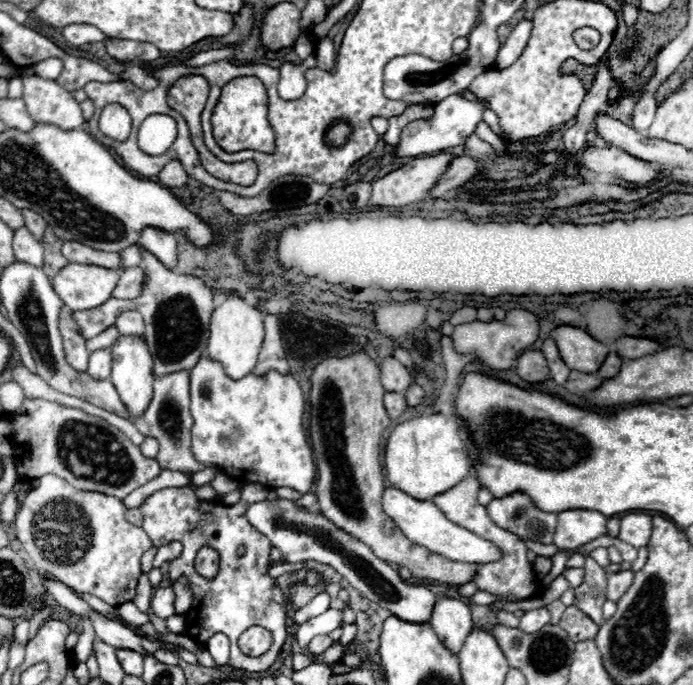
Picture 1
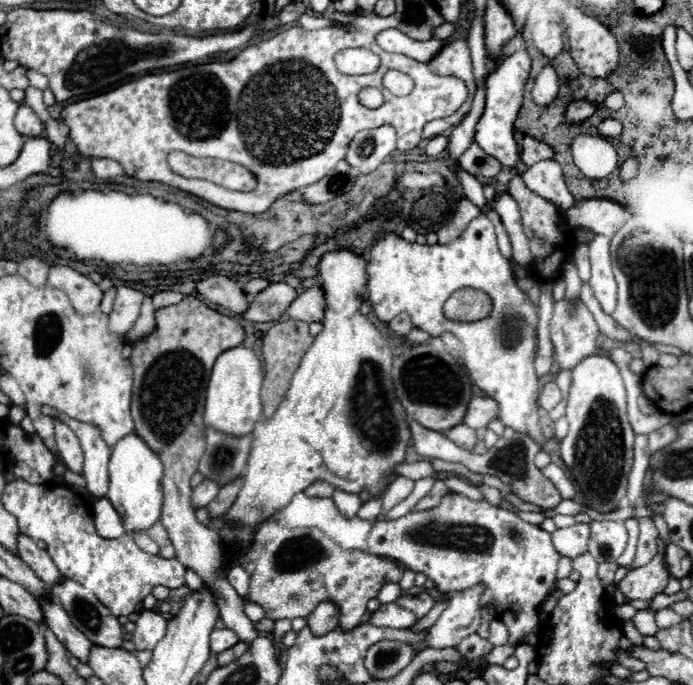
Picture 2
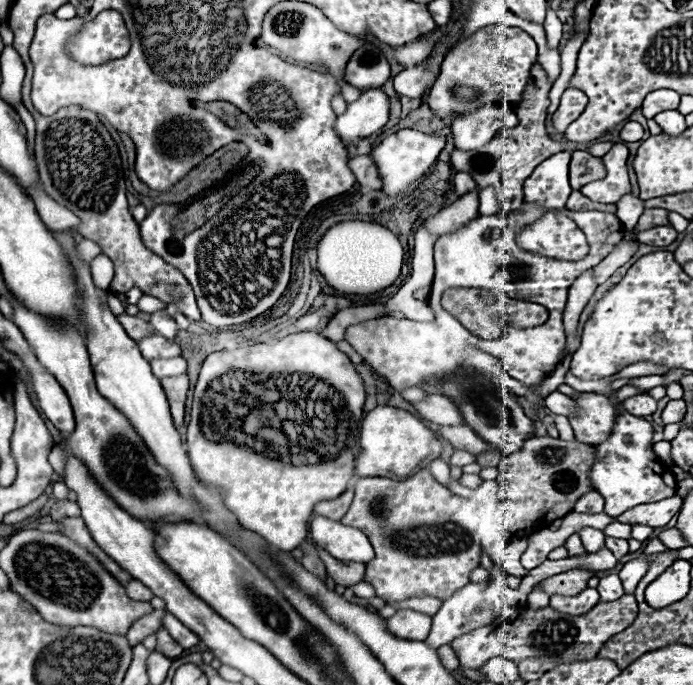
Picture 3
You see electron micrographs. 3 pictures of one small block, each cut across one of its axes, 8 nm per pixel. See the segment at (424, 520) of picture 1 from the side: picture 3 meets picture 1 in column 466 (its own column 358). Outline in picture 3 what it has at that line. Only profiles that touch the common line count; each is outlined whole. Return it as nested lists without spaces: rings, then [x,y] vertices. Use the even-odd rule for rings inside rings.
[[[316,516],[310,522],[310,534],[312,540],[336,560],[354,560],[366,564],[374,558],[374,550],[366,534],[358,528],[350,528],[336,520]]]

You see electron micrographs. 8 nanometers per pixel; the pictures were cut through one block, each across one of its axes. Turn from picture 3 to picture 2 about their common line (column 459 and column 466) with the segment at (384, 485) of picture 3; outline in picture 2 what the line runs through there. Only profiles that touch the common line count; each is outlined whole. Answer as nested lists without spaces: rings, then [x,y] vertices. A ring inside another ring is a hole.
[[[448,492],[448,496],[444,496],[444,500],[440,500],[440,504],[428,512],[412,512],[398,520],[376,522],[368,536],[366,548],[372,554],[392,556],[412,572],[426,574],[434,582],[434,588],[444,596],[484,584],[480,606],[494,606],[494,616],[506,624],[508,644],[512,646],[520,646],[522,640],[538,626],[540,604],[556,580],[556,566],[560,560],[552,546],[552,536],[540,526],[528,524],[514,512],[496,508],[488,500],[470,500],[456,492]]]

